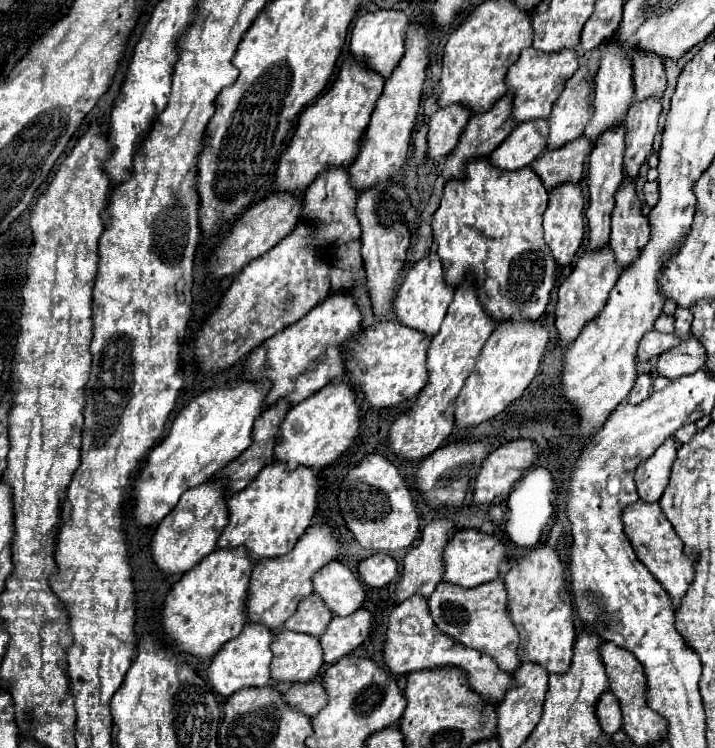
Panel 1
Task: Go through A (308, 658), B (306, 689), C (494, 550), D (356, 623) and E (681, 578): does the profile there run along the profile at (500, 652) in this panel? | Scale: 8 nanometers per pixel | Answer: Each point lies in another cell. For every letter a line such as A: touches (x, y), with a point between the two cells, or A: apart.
A: apart
B: apart
C: touches (471, 586)
D: apart
E: apart

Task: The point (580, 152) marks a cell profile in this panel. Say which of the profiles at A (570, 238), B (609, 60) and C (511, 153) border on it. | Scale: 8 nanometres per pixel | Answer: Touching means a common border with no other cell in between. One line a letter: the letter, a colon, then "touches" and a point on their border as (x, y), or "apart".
A: touches (563, 182)
B: touches (588, 138)
C: touches (539, 156)

